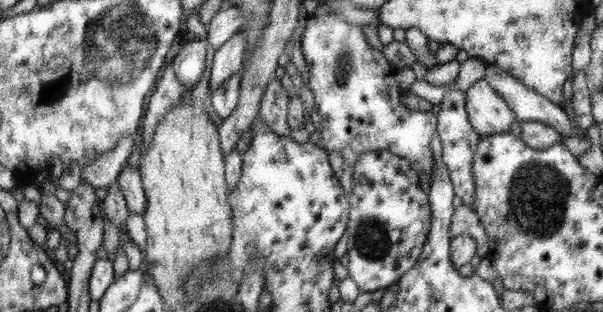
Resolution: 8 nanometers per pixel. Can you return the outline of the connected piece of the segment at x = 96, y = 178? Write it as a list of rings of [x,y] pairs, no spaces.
[[[126,136],[112,150],[94,158],[94,162],[82,169],[81,180],[90,184],[94,190],[116,187],[118,175],[124,171],[126,159],[134,147],[134,136]]]

